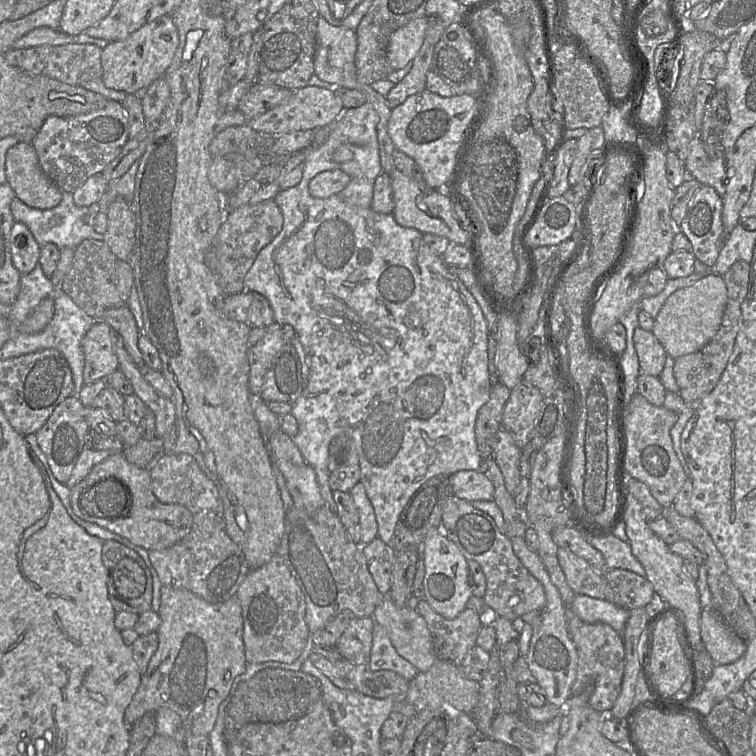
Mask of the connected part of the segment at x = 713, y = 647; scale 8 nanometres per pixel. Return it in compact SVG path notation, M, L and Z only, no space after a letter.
M702 609L700 619L702 642L715 664L730 664L746 651L747 642L738 636L713 609Z

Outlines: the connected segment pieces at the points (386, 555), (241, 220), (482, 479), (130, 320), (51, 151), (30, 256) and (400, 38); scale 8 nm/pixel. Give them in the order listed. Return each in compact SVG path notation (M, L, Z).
M377 536L362 548L362 553L378 590L384 596L389 596L395 550Z
M274 199L245 204L225 211L225 216L205 261L226 296L245 291L244 278L259 252L282 230L283 215Z
M462 470L450 476L452 493L461 499L494 500L494 486L483 471Z
M127 305L106 310L102 319L123 340L124 346L133 361L139 366L143 362L138 340L142 332L137 327L133 313Z
M109 100L103 109L72 117L49 116L31 141L40 167L62 192L74 192L89 177L101 173L130 138L121 102Z
M16 222L11 229L11 255L14 267L23 275L30 273L39 263L41 245L29 228Z
M427 18L414 19L390 36L387 59L393 71L405 67L416 57L424 41Z

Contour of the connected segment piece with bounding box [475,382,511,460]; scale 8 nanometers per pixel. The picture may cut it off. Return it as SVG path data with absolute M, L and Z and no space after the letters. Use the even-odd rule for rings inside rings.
M502 383L491 387L490 398L479 412L475 424L477 446L483 460L492 458L492 440L502 427L502 415L511 390Z

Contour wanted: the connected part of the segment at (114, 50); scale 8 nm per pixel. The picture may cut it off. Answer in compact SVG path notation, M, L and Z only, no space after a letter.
M171 15L161 16L152 22L143 25L126 39L109 42L106 47L102 49L101 65L103 74L101 80L108 88L124 91L128 95L135 94L137 90L148 88L155 80L164 76L165 71L174 58L178 45L178 31Z

